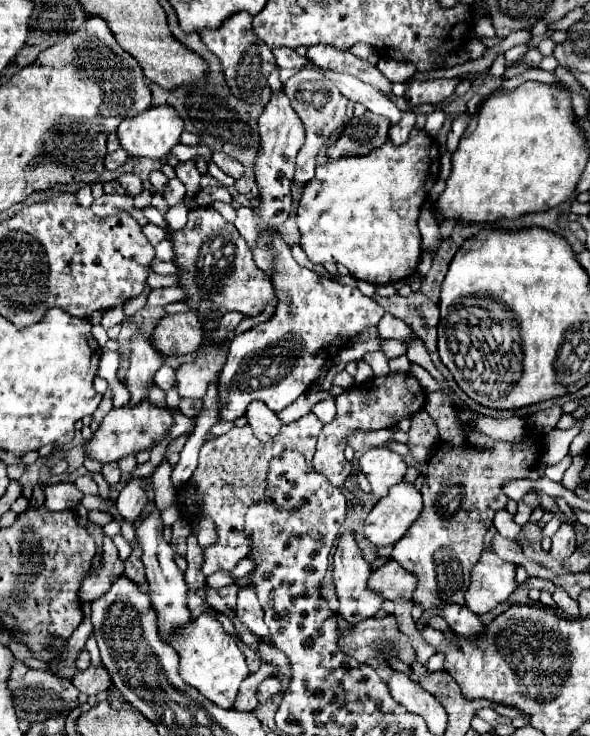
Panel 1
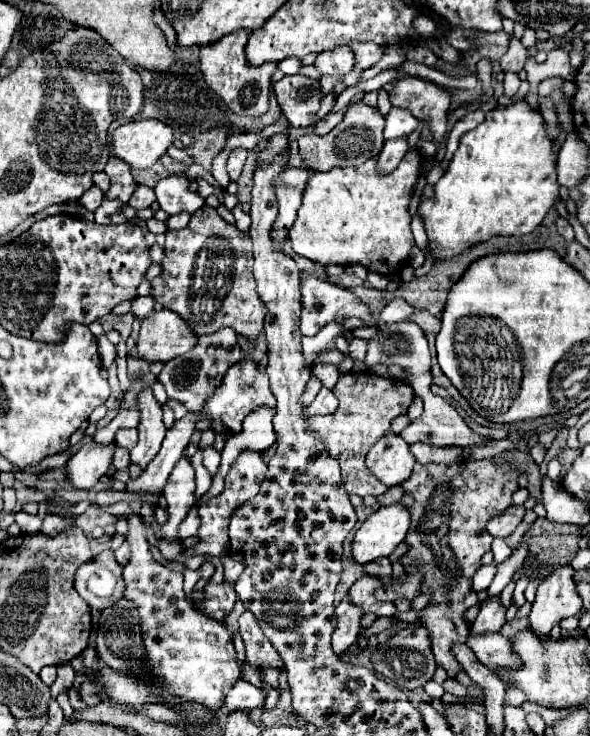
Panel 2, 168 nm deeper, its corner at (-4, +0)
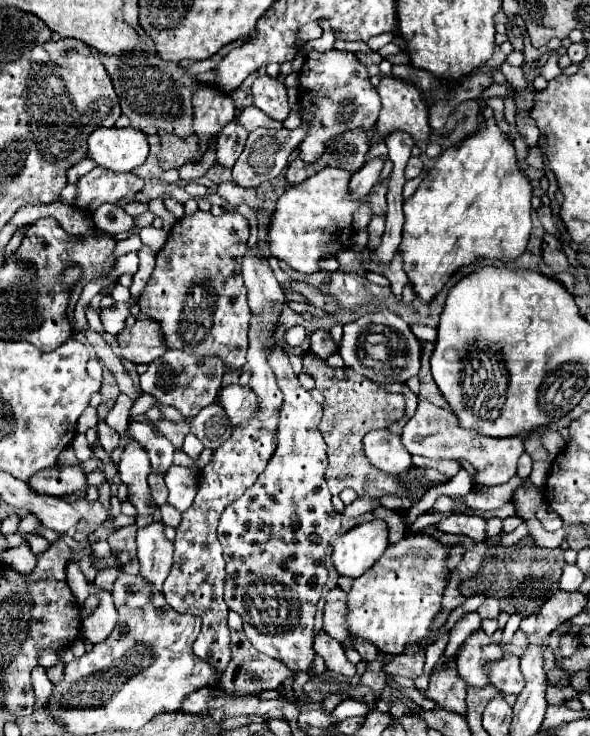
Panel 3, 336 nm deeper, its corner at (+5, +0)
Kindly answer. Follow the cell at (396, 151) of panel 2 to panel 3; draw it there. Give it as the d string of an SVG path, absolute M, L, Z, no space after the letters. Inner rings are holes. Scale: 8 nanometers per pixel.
M373 158L361 170L357 170L353 174L351 186L349 186L353 198L363 198L373 188L373 184L379 180L381 170L383 170L383 160L381 158Z

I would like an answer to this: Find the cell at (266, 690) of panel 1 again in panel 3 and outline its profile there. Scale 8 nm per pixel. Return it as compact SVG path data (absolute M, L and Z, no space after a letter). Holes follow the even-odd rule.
M213 688L211 690L197 690L197 694L191 694L185 700L185 706L181 706L181 712L189 712L189 714L201 714L205 710L209 710L209 700L213 696Z

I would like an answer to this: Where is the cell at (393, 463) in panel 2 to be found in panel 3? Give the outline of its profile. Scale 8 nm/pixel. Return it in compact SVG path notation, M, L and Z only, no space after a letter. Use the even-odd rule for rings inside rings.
M371 430L363 438L363 446L369 464L385 474L401 474L411 468L411 454L391 430Z

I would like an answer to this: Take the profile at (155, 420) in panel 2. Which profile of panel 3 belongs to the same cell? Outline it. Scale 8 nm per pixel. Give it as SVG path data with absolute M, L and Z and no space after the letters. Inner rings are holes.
M131 440L119 460L119 478L129 488L129 502L137 508L139 514L153 514L155 502L147 488L147 476L151 472L151 462L147 450Z

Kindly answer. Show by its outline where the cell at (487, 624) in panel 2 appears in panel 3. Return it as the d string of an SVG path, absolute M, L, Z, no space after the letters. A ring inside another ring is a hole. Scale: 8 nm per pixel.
M483 628L471 632L471 636L465 640L465 644L457 652L457 670L461 678L469 686L487 686L487 674L483 670L485 662L497 660L503 656L503 650L499 644L491 640L491 636L485 634Z

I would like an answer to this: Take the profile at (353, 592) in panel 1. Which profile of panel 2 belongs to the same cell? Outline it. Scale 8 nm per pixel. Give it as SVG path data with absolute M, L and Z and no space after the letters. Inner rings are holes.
M344 598L344 602L340 602L336 606L336 630L332 634L332 650L336 654L342 654L358 636L360 632L360 618L362 618L362 610L354 604L350 604L348 598Z

